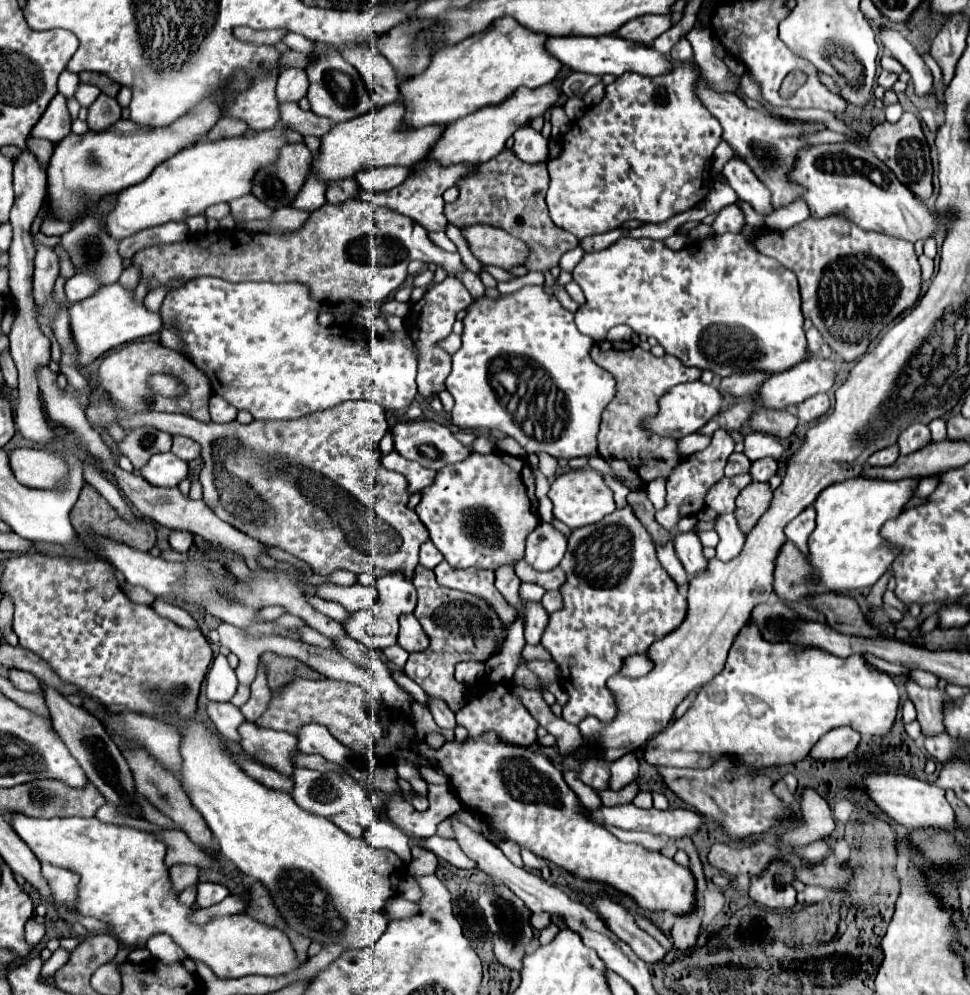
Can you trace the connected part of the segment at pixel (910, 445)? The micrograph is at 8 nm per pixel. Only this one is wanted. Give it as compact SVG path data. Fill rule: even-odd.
M910 425L898 437L900 455L910 455L910 453L914 453L914 451L930 445L930 441L932 441L932 435L930 435L928 425Z

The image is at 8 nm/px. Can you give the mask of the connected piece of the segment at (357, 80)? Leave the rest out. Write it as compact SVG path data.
M288 33L282 41L290 49L294 49L294 51L298 51L298 53L302 53L310 59L310 65L306 67L308 81L310 81L306 97L308 97L308 101L312 105L312 111L316 115L326 117L332 123L342 123L342 121L350 121L354 117L360 117L360 115L372 111L374 105L372 105L372 99L370 99L370 93L366 89L366 83L364 83L362 75L358 75L358 71L350 63L346 63L340 57L340 53L336 53L332 49L332 45L306 39L304 35L298 35L298 33Z

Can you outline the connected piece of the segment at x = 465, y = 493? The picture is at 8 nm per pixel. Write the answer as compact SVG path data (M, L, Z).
M474 453L462 463L454 463L438 471L434 483L422 489L422 501L416 505L416 513L430 531L430 541L440 549L452 567L468 569L482 567L496 571L506 563L516 563L524 557L524 539L538 525L539 502L535 495L535 478L530 465L508 453Z

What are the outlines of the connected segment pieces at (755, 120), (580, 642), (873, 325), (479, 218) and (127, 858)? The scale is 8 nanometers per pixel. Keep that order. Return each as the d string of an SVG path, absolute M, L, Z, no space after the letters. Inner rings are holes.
M694 63L694 71L698 73L696 95L702 101L702 105L720 121L722 139L728 141L732 145L734 153L740 155L752 167L752 171L758 175L758 179L762 179L762 183L766 183L766 187L770 187L772 203L776 209L792 203L794 195L798 195L798 191L794 191L794 187L790 187L790 183L786 183L784 175L794 165L794 153L798 153L798 149L806 147L806 143L802 143L798 137L802 131L820 131L820 129L824 129L824 125L820 125L820 123L790 125L790 123L782 123L778 119L766 117L762 111L746 107L746 103L742 99L736 99L736 95L720 93L720 91L714 91L712 87L708 87L708 83L702 79L700 67L696 63Z
M630 505L610 513L602 519L602 523L574 529L568 537L568 551L560 561L560 569L566 573L566 581L560 587L564 605L550 613L550 621L542 635L542 647L558 665L562 673L560 685L568 693L562 717L568 723L580 723L580 719L594 715L602 723L610 723L618 715L618 705L606 681L620 673L628 655L646 653L654 641L678 629L688 615L688 601L658 563L656 547Z
M806 219L786 231L766 229L766 235L762 235L762 239L754 239L754 245L764 255L774 257L784 267L796 273L804 317L814 323L824 341L844 361L862 357L870 343L878 337L878 333L886 325L890 325L902 311L910 309L920 295L920 263L914 253L914 245L910 241L888 237L882 233L862 231L860 227L854 227L854 223L846 223L846 219ZM898 303L906 303L906 307L898 311Z
M504 149L500 155L478 165L472 173L464 175L458 181L460 195L456 201L444 205L444 215L448 223L458 229L470 227L474 223L504 229L512 237L518 237L528 243L528 247L532 249L532 255L526 263L530 271L550 269L558 265L562 253L578 245L578 239L554 227L544 201L548 191L548 179L550 177L546 171L546 163L526 163L518 159L512 149Z
M12 815L10 825L40 861L70 869L80 877L78 913L106 923L108 933L124 945L144 947L152 935L166 933L188 959L208 965L218 979L244 975L278 977L290 975L302 967L284 931L268 927L248 915L222 915L206 925L192 923L198 905L180 903L164 863L166 847L150 833L106 825L94 817L34 819Z

